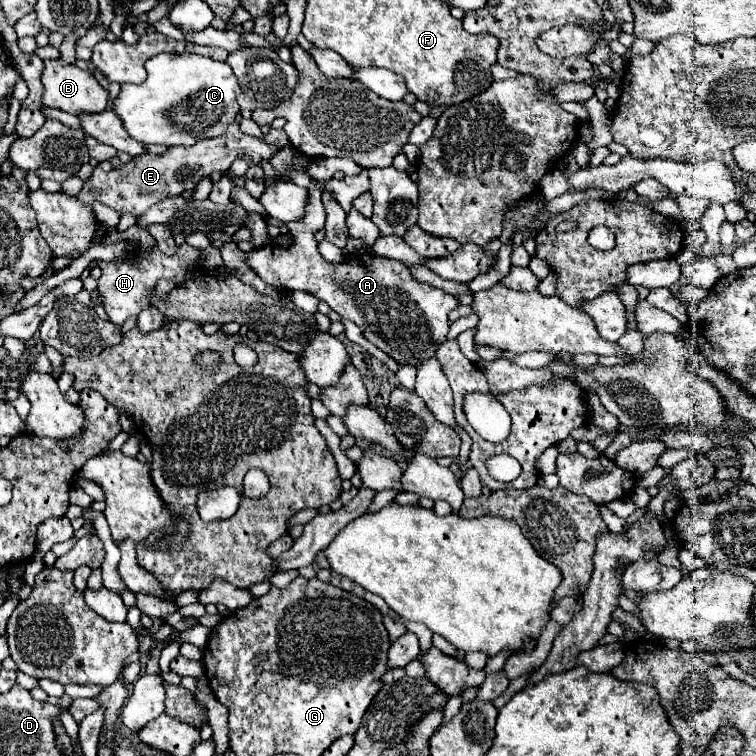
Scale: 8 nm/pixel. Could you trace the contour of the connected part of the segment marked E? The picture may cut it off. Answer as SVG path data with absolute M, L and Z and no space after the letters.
M232 122L222 136L216 136L210 140L198 140L198 144L194 146L172 146L160 156L144 154L138 158L132 158L128 164L122 164L118 156L114 156L112 160L100 162L94 168L94 174L90 176L90 180L84 182L82 190L78 192L78 200L88 206L92 206L94 200L100 200L106 206L118 210L120 214L130 212L134 216L142 216L152 204L158 204L164 198L190 192L196 186L198 178L210 176L214 172L226 172L230 164L242 154L252 156L254 164L260 164L262 158L268 160L276 152L278 150L274 146L262 142L260 138L242 134L240 124Z

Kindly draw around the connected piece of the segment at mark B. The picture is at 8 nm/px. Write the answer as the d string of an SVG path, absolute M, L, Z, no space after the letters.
M46 60L44 64L46 64L46 68L42 74L42 84L44 84L42 102L48 108L58 108L58 110L74 114L74 116L80 116L84 112L98 114L108 108L108 90L102 88L98 84L98 80L94 80L86 70L80 70L78 66L64 64L60 60Z

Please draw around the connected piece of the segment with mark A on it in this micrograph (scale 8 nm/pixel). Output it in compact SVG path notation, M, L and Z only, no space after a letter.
M314 186L308 192L314 201L309 201L306 216L300 220L300 224L290 224L294 242L288 248L268 244L248 252L246 258L250 268L274 288L290 292L304 290L314 294L342 318L358 324L364 338L382 352L390 354L398 364L420 366L424 360L432 358L438 344L446 340L450 328L448 314L460 306L460 300L440 288L416 280L410 268L406 268L402 262L390 260L386 256L374 256L366 250L348 254L346 260L338 264L324 260L318 252L314 234L324 228L326 212L320 201L321 192Z

